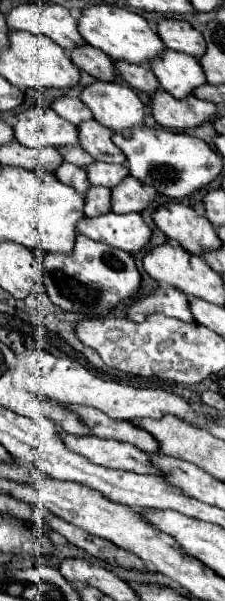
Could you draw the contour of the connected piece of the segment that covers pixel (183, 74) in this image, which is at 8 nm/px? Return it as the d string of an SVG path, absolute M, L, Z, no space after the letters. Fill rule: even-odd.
M165 49L161 57L149 61L149 67L153 75L157 75L159 85L173 97L183 99L185 95L191 95L197 85L205 83L205 73L199 61L185 53Z

